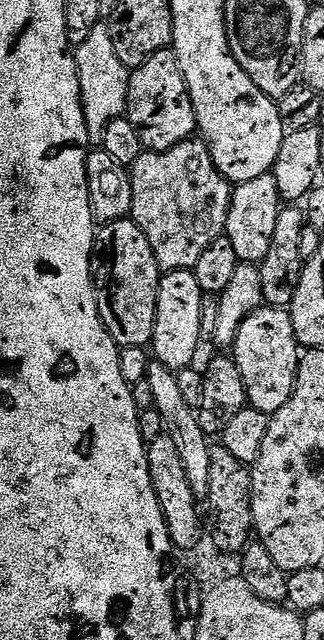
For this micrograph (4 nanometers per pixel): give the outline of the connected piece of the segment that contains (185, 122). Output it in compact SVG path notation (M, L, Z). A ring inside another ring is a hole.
M155 55L131 72L126 100L125 116L136 127L143 150L155 153L177 150L181 141L195 136L198 123L182 69L173 56L166 56Z

